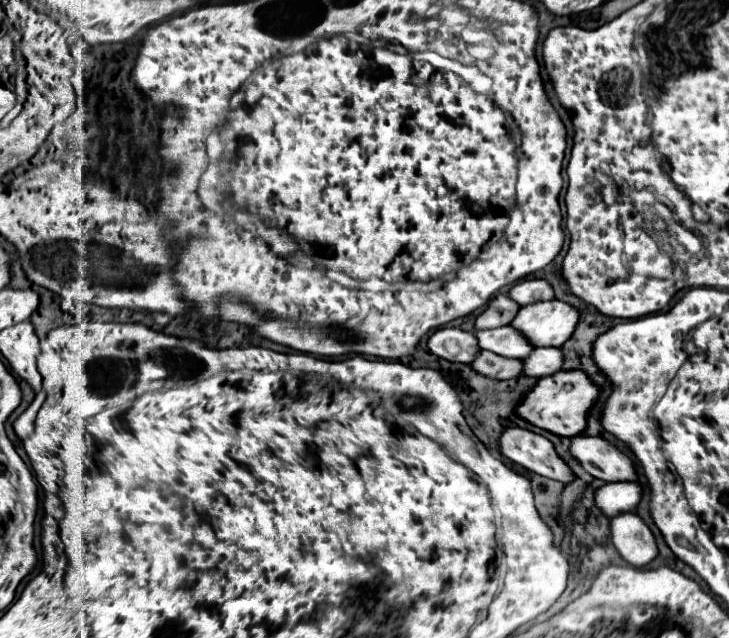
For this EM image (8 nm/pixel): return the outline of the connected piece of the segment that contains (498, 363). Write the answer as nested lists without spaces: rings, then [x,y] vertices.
[[[482,352],[470,362],[472,370],[494,380],[508,380],[520,376],[520,360],[504,360],[492,352]]]

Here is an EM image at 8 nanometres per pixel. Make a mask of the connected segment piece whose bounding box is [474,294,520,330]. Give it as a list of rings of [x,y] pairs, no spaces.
[[[498,294],[488,302],[486,310],[474,320],[474,328],[484,330],[484,328],[506,326],[508,320],[512,320],[512,316],[516,316],[518,310],[520,306],[512,304],[512,300],[508,300],[508,294]]]

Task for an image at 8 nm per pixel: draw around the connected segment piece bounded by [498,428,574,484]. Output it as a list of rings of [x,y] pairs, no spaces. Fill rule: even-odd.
[[[506,428],[500,436],[498,450],[508,460],[524,466],[526,470],[534,470],[540,476],[558,480],[558,482],[572,482],[572,472],[568,466],[558,458],[552,442],[540,434],[534,434],[526,428]]]

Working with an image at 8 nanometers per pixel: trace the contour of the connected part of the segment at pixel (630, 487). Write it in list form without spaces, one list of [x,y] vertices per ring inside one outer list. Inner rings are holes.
[[[614,482],[604,484],[594,492],[594,504],[596,508],[612,518],[624,512],[632,512],[642,496],[642,488],[636,482]]]

